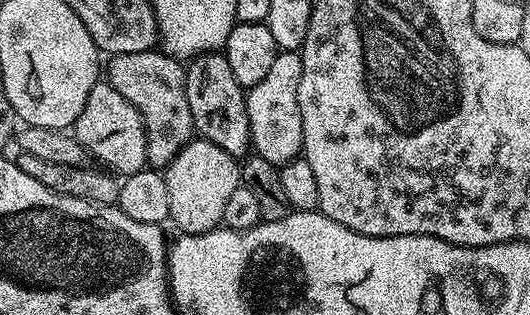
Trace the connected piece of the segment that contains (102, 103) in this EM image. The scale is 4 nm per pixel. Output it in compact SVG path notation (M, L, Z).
M97 82L94 90L90 90L90 98L86 98L86 106L82 106L82 114L78 114L76 119L74 135L77 142L87 150L89 157L93 161L97 160L97 165L121 177L141 172L148 164L142 118L132 103L107 82Z

